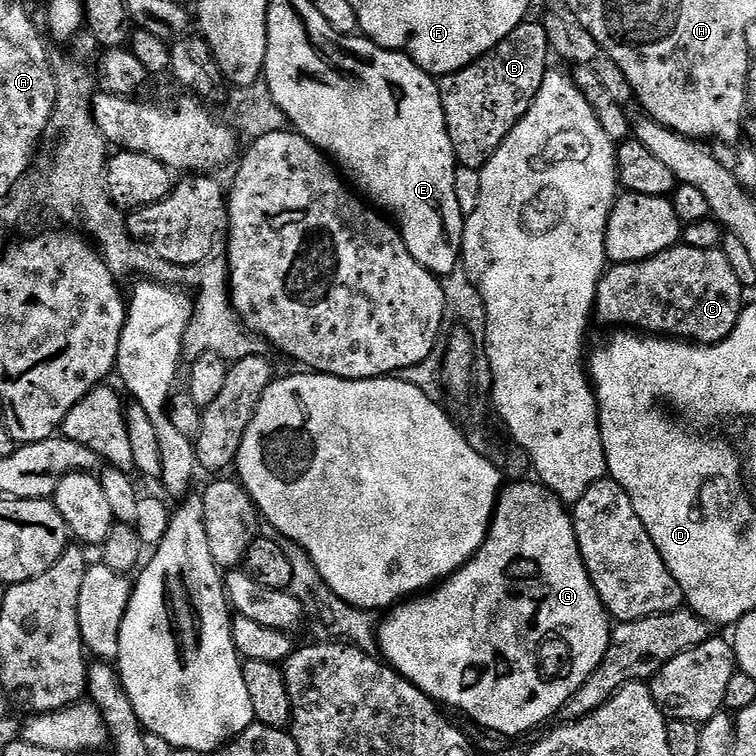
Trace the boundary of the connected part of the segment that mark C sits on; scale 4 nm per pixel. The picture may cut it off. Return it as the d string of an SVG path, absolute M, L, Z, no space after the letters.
M677 246L668 248L662 254L658 254L649 260L639 260L633 264L612 264L611 267L605 271L599 284L596 285L596 306L594 309L595 319L601 320L604 324L616 324L612 326L623 326L628 330L639 330L644 334L651 334L661 338L675 338L693 344L717 344L722 342L734 330L734 326L738 322L740 313L745 307L746 289L740 285L738 278L734 275L734 269L730 266L730 262L726 262L726 254L720 248L711 248L710 250L698 250L697 248L690 248L687 246Z

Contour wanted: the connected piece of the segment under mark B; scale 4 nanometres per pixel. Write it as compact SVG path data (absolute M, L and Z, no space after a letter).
M525 22L520 24L498 46L494 46L482 58L475 60L470 66L452 72L449 76L439 77L440 97L446 114L446 126L450 134L450 142L456 151L459 167L484 168L486 162L502 146L502 142L510 134L510 130L530 110L534 98L544 81L544 75L550 70L550 49L543 23Z

